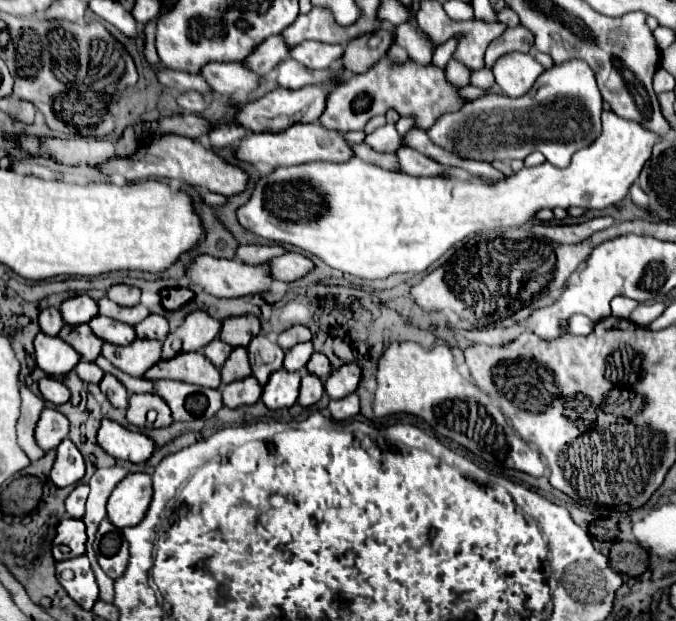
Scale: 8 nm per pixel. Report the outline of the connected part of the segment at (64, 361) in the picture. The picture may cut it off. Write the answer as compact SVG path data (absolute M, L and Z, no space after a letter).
M40 332L34 340L34 348L36 348L36 362L38 366L46 372L46 374L68 374L78 362L80 362L80 354L66 344L62 338L58 336L48 336L44 332Z

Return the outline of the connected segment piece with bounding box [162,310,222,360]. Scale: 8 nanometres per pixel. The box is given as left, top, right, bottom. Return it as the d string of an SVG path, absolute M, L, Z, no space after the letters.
M196 310L186 316L184 324L170 332L164 340L162 348L162 358L174 358L180 352L196 352L210 344L218 334L220 334L222 322L208 316L202 310Z

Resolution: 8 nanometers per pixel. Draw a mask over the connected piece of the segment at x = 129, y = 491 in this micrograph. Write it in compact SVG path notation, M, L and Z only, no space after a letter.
M136 472L128 474L108 500L108 518L116 528L136 526L152 502L152 478Z

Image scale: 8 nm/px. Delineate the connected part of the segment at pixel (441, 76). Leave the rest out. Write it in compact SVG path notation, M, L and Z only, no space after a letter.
M384 56L368 72L352 74L346 82L336 86L334 92L330 92L326 112L322 114L322 124L338 132L358 130L364 128L370 118L386 114L390 108L394 108L400 116L412 116L414 128L426 130L432 128L442 114L456 112L466 104L466 100L458 92L460 88L446 80L444 68L438 68L432 62L422 66L408 58L406 62L398 64Z

